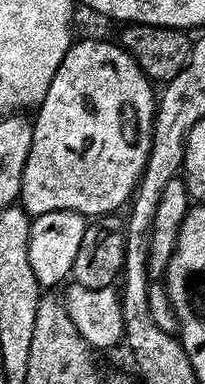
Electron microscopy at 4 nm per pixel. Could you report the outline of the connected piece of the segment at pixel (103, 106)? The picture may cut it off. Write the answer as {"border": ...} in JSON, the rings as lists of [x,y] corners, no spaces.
{"border":[[[84,39],[81,43],[80,40],[73,42],[68,52],[62,57],[62,65],[58,65],[50,89],[44,100],[38,104],[38,110],[35,112],[37,115],[32,123],[32,144],[30,145],[30,153],[26,157],[26,169],[22,173],[19,206],[23,207],[30,217],[38,217],[42,213],[54,213],[55,211],[73,211],[85,217],[99,217],[119,212],[121,210],[119,207],[123,203],[125,206],[131,200],[150,153],[152,124],[156,121],[158,106],[158,95],[155,90],[152,92],[152,87],[154,88],[153,80],[149,79],[143,69],[136,64],[131,50],[124,48],[123,51],[118,44],[103,43],[100,39]]]}

